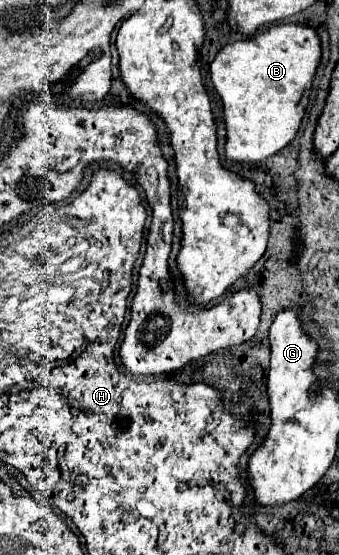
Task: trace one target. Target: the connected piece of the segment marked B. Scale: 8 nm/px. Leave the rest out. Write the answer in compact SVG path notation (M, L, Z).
M276 24L262 34L228 44L218 52L210 64L210 78L224 104L228 160L264 160L294 140L308 106L320 58L320 36L302 24Z

